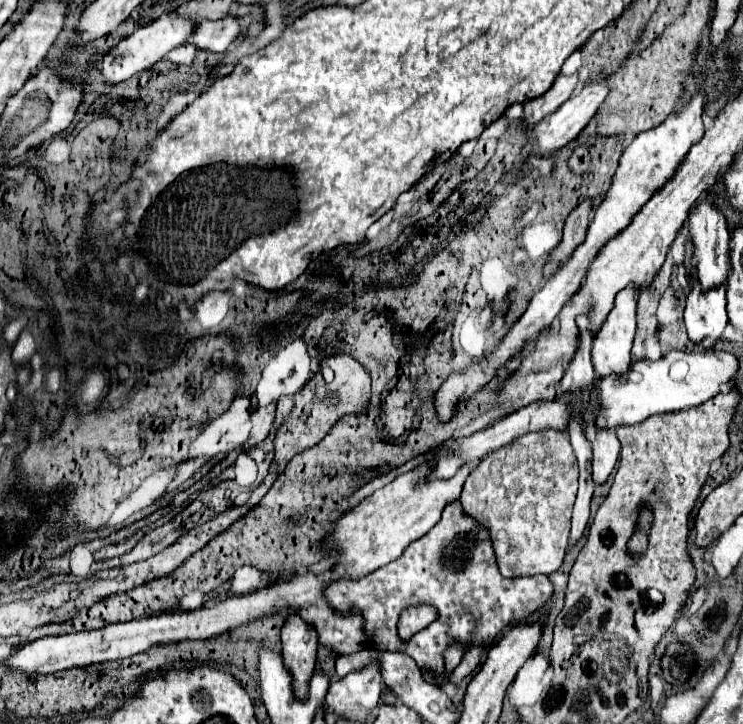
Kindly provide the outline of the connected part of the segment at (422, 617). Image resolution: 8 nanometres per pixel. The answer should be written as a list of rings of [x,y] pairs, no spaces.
[[[419,605],[419,607],[407,607],[399,619],[399,635],[403,639],[411,639],[417,631],[425,629],[429,621],[437,617],[437,611],[429,605]]]

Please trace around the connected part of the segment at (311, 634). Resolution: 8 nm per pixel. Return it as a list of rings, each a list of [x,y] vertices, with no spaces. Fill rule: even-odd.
[[[291,613],[281,629],[281,657],[293,681],[293,693],[301,701],[307,697],[307,683],[315,671],[317,643],[315,629]]]

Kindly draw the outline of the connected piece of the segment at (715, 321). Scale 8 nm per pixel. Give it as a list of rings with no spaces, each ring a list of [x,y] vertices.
[[[693,269],[693,281],[687,281],[685,289],[685,325],[689,339],[693,343],[703,343],[705,349],[713,349],[727,323],[725,285],[717,285],[717,289],[701,293],[701,285],[697,285],[697,269]]]

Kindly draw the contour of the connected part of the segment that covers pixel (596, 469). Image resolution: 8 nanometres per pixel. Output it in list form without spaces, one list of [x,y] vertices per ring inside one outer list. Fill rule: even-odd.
[[[593,421],[585,429],[585,437],[593,451],[591,479],[595,485],[603,485],[619,459],[619,439],[615,437],[615,429],[597,429]]]

